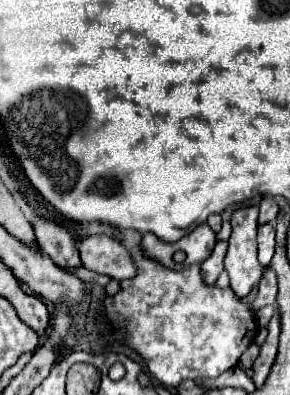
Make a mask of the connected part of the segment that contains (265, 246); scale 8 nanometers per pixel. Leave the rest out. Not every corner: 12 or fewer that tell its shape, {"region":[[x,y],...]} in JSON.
{"region":[[274,223],[258,227],[258,261],[274,255]]}

